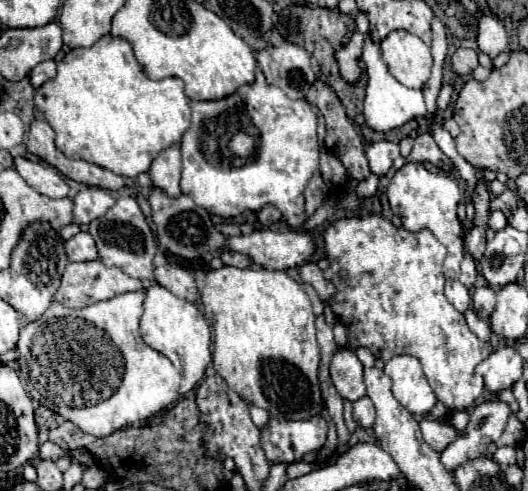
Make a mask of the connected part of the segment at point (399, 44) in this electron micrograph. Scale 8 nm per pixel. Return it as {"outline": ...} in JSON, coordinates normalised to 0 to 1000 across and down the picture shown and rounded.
{"outline":[[[744,63],[722,88],[722,116],[737,149],[778,181],[801,181],[813,165],[820,116],[816,100],[771,63]]]}

